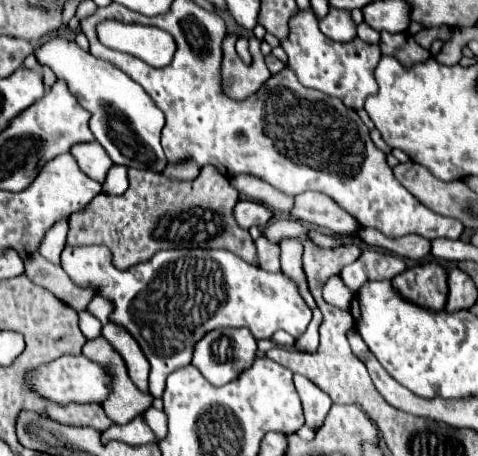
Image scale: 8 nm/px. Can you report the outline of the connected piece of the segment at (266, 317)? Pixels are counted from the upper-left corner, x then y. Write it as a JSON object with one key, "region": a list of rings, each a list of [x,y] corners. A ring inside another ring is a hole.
{"region":[[[98,245],[98,247],[64,247],[62,251],[62,269],[70,275],[70,279],[82,287],[82,289],[92,289],[96,295],[106,297],[112,301],[114,311],[110,313],[110,323],[116,323],[124,327],[140,345],[144,351],[148,363],[150,363],[150,391],[152,397],[162,397],[164,387],[166,387],[166,377],[180,369],[190,365],[194,345],[214,329],[224,329],[224,327],[248,327],[256,339],[268,339],[272,333],[278,329],[284,329],[290,333],[294,339],[298,339],[310,319],[312,319],[312,309],[304,303],[300,297],[298,285],[292,283],[284,273],[268,273],[260,267],[254,267],[246,263],[244,259],[228,253],[228,251],[204,251],[204,249],[192,249],[192,251],[158,251],[152,259],[138,263],[136,267],[130,267],[128,271],[120,271],[112,263],[112,253],[108,247]],[[184,277],[192,277],[192,289],[184,285]],[[154,311],[158,311],[158,321],[160,325],[154,327]]]}

